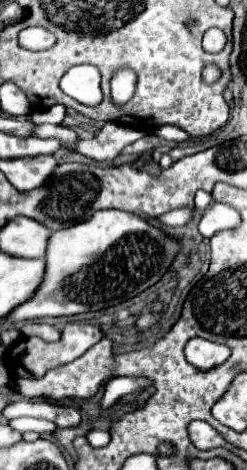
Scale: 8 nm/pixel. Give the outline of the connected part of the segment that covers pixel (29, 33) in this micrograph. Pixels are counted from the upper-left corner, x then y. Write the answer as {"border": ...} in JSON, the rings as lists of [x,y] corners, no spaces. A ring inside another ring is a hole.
{"border":[[[28,27],[28,29],[20,31],[20,45],[30,51],[50,49],[54,43],[56,43],[56,37],[42,27]]]}

